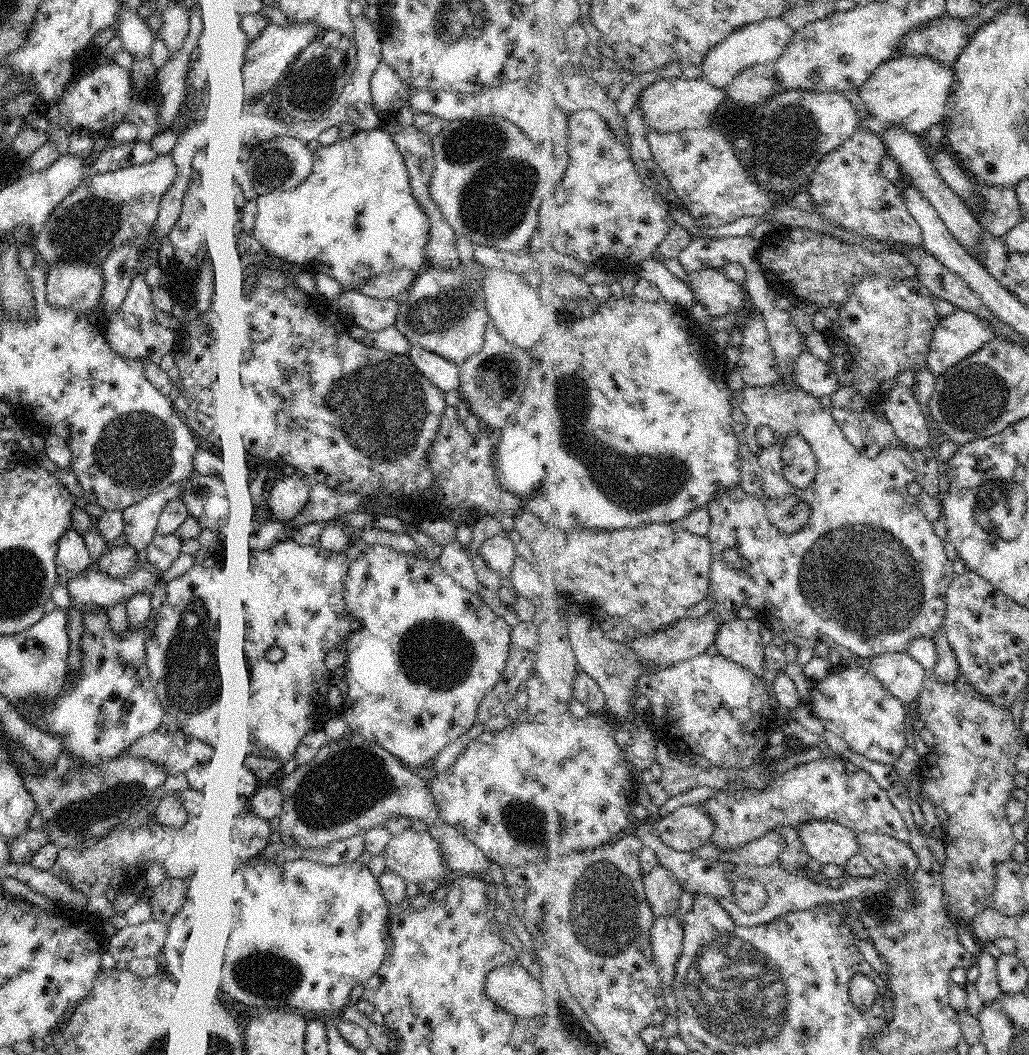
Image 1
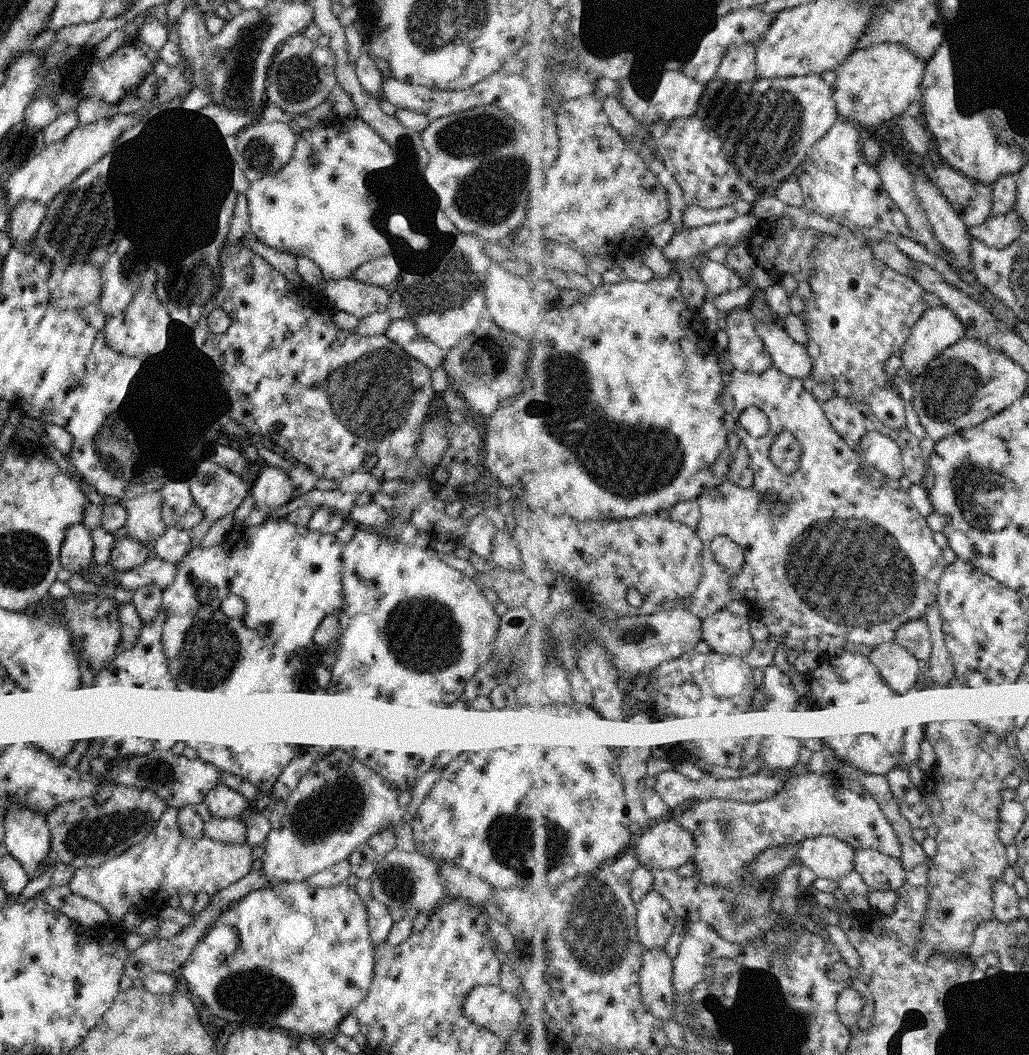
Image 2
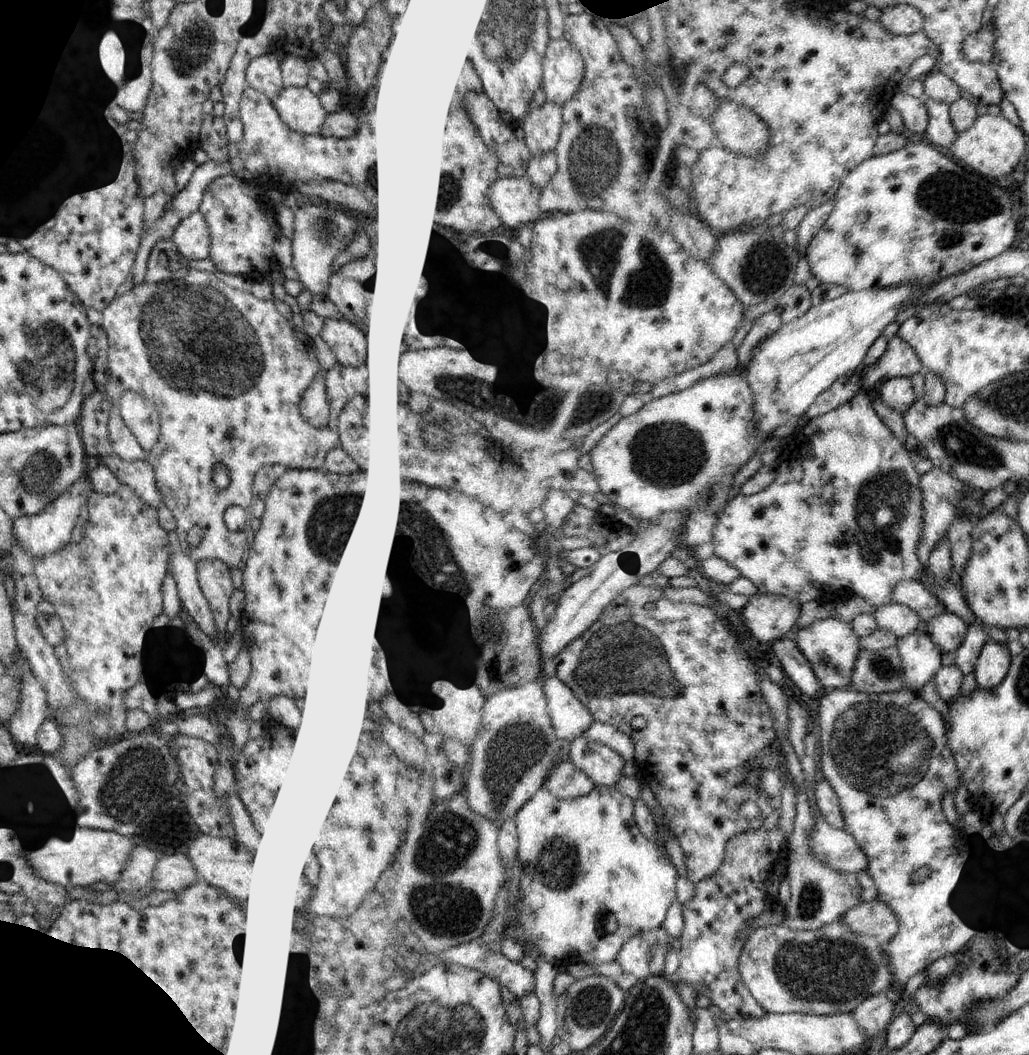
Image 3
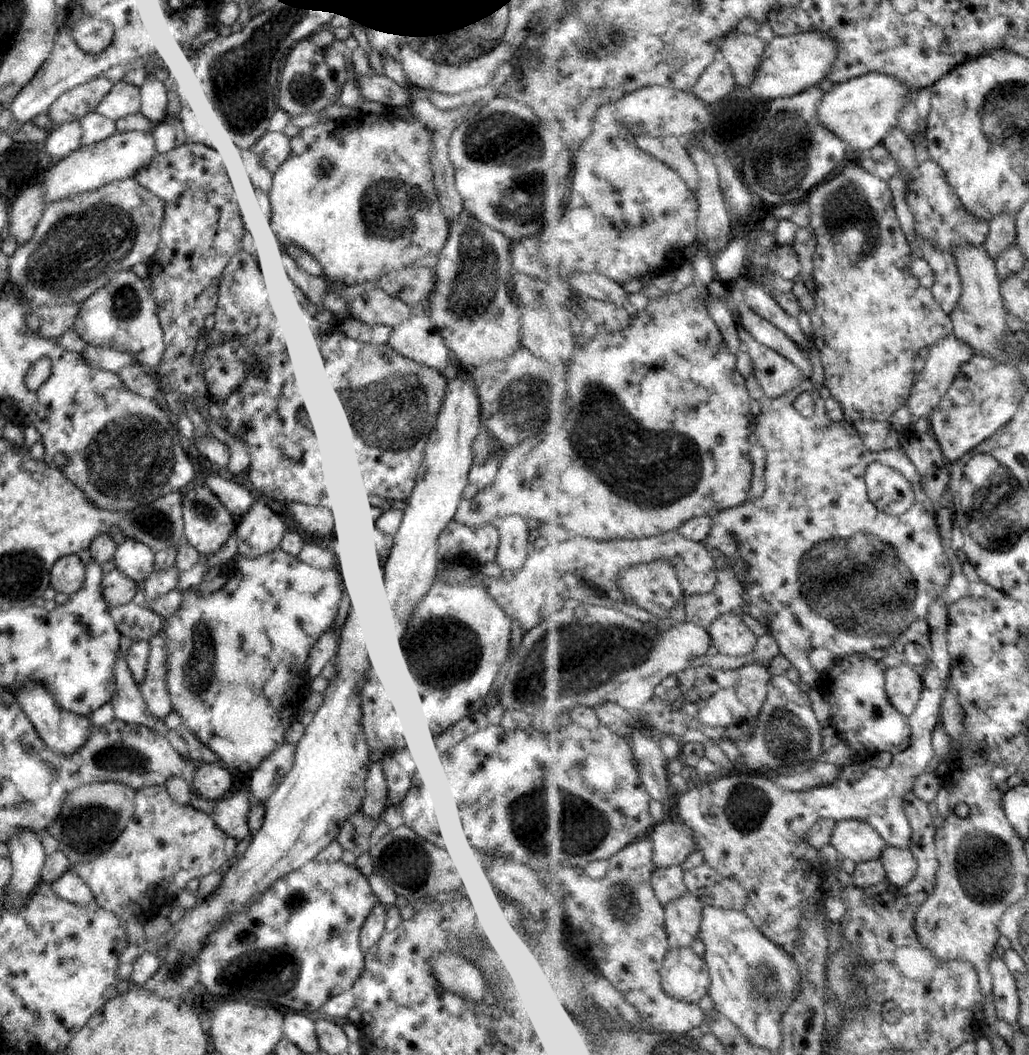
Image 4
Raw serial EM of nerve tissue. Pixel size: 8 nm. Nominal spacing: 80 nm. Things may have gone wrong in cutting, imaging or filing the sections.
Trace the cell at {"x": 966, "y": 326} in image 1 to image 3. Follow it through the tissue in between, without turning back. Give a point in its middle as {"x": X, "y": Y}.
{"x": 37, "y": 533}

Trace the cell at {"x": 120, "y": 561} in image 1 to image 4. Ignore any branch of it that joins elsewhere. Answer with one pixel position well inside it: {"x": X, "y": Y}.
{"x": 117, "y": 589}

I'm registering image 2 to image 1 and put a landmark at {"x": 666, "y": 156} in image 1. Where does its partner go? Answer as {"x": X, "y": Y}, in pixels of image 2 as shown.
{"x": 658, "y": 141}

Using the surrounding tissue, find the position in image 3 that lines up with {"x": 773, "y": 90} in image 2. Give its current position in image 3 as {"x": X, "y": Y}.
{"x": 114, "y": 824}

